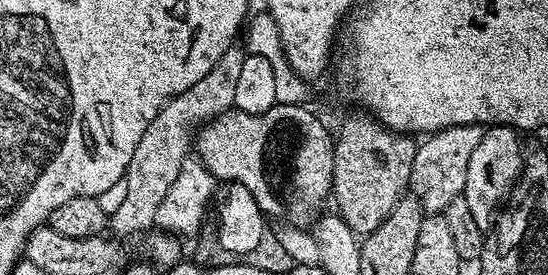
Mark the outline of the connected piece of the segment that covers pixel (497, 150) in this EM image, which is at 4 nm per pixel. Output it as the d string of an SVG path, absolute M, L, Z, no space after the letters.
M489 126L474 152L470 152L470 165L466 168L466 184L462 197L466 200L478 228L485 232L495 227L496 219L523 171L526 150L525 147L520 147L520 138L521 135L510 126Z

